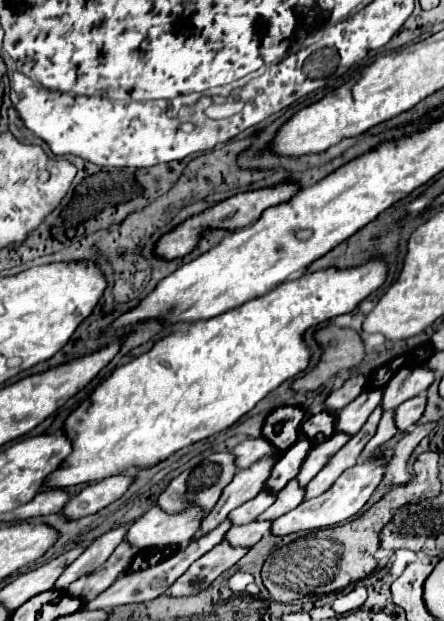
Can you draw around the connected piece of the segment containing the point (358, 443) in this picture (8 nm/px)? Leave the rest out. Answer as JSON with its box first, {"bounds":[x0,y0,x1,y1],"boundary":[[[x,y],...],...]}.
{"bounds":[304,407,382,499],"boundary":[[[376,407],[368,421],[364,423],[364,427],[350,437],[350,441],[326,463],[326,467],[322,467],[322,471],[304,487],[304,499],[312,499],[312,497],[318,497],[322,495],[326,489],[332,487],[332,483],[350,467],[356,465],[358,457],[360,457],[360,451],[364,449],[364,445],[370,441],[370,437],[374,435],[376,427],[378,427],[378,421],[382,417],[382,407]]]}

